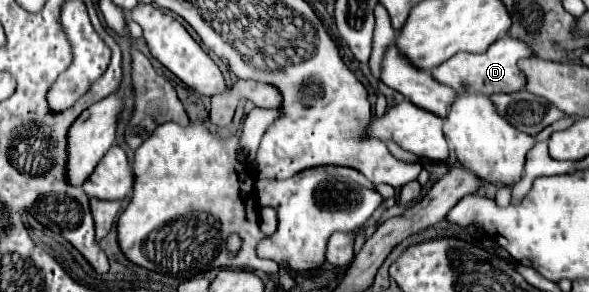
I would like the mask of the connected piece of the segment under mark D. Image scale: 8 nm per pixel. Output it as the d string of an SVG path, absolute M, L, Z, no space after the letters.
M509 35L495 41L485 53L455 53L445 63L437 65L431 75L435 75L435 81L443 81L443 85L451 85L453 89L467 89L477 91L483 95L493 93L513 93L525 87L525 75L519 71L517 61L523 57L531 57L533 51L519 39L513 39Z

